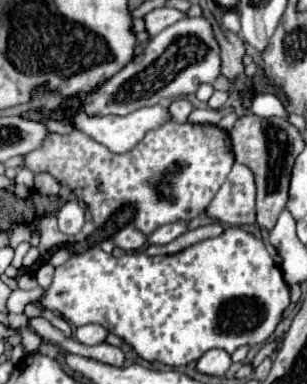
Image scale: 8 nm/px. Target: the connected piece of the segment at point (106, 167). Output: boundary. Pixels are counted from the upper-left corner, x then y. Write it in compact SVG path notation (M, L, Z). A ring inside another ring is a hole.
M166 122L162 128L148 132L144 140L126 154L112 154L106 146L98 144L90 136L74 130L70 134L48 134L44 144L30 154L26 154L26 168L30 168L34 174L48 172L52 174L60 186L70 188L76 192L76 196L86 202L92 210L92 220L102 226L114 210L118 210L122 204L130 204L136 208L134 226L142 234L154 232L162 224L170 224L176 220L192 220L200 212L208 208L218 188L224 184L226 176L230 174L230 168L234 164L232 144L226 130L220 130L212 124L190 124L190 122Z

